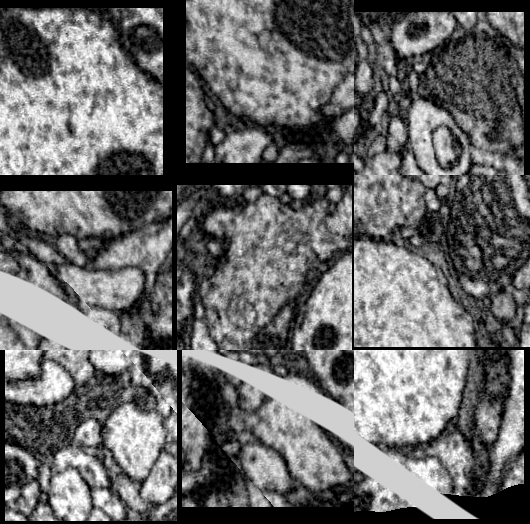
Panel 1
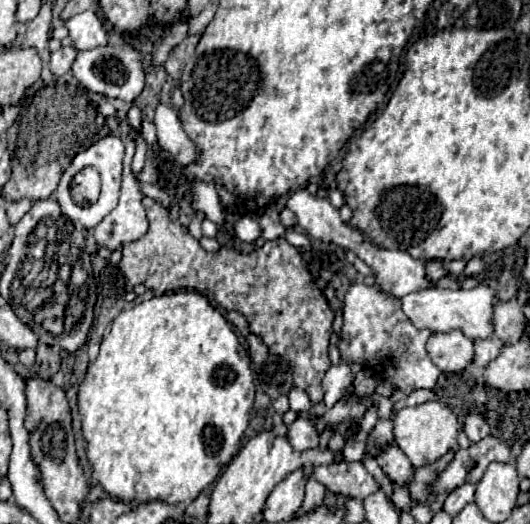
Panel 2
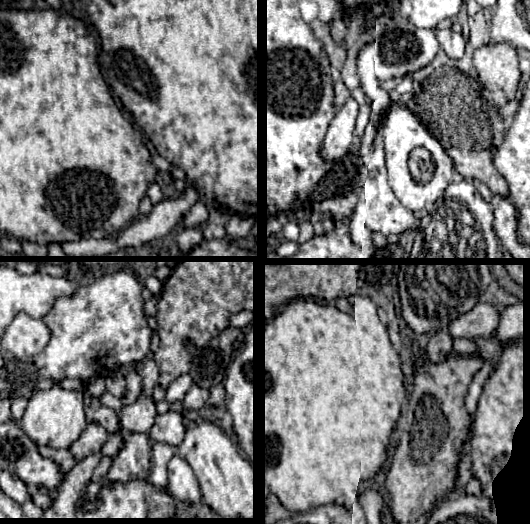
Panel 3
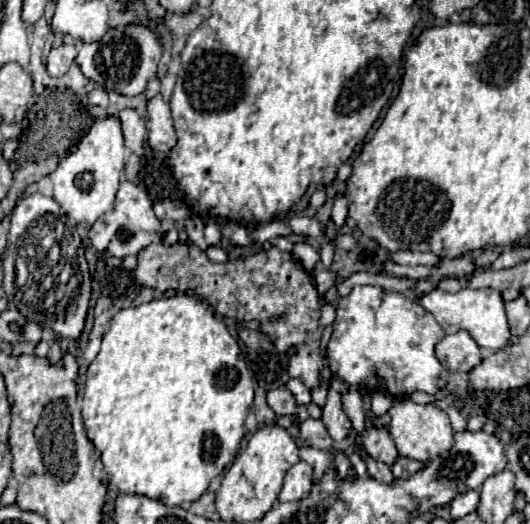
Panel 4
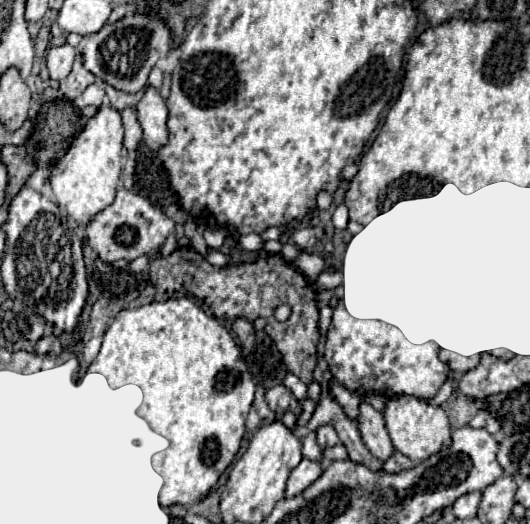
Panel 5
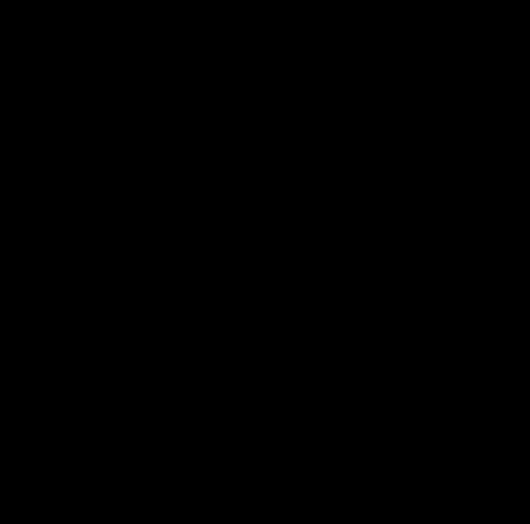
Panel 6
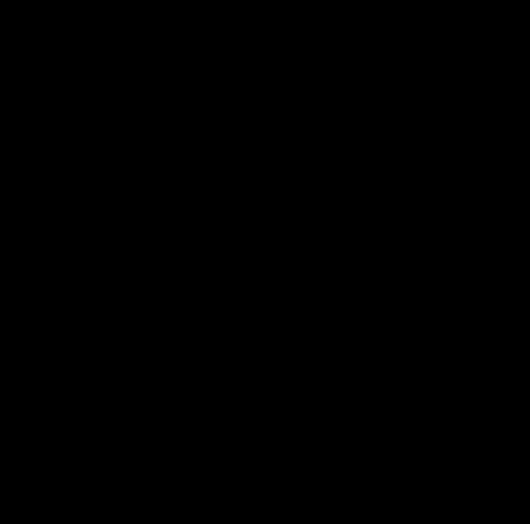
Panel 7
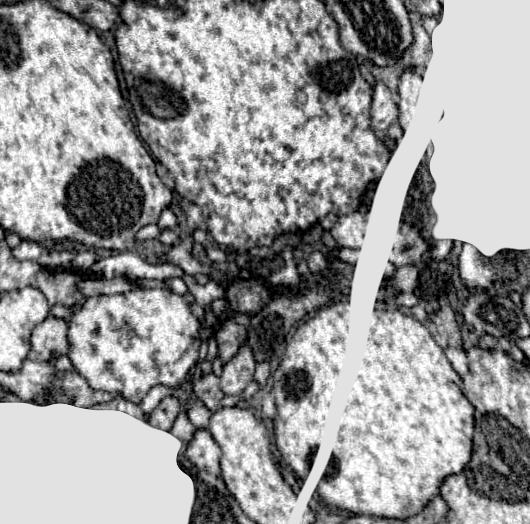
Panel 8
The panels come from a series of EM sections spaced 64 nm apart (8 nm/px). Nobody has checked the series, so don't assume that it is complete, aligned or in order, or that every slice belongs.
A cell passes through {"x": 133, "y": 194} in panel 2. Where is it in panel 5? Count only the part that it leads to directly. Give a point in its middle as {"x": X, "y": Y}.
{"x": 152, "y": 227}

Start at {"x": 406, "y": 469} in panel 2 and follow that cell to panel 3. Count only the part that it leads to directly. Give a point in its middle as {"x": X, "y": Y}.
{"x": 95, "y": 436}

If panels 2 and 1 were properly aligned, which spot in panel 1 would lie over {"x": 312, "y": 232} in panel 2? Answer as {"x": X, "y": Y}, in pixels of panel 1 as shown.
{"x": 230, "y": 193}

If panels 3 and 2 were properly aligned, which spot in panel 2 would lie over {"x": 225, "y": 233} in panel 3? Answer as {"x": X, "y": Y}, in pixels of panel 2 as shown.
{"x": 265, "y": 239}

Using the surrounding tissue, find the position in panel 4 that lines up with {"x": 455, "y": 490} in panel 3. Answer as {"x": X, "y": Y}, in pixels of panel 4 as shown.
{"x": 25, "y": 498}

